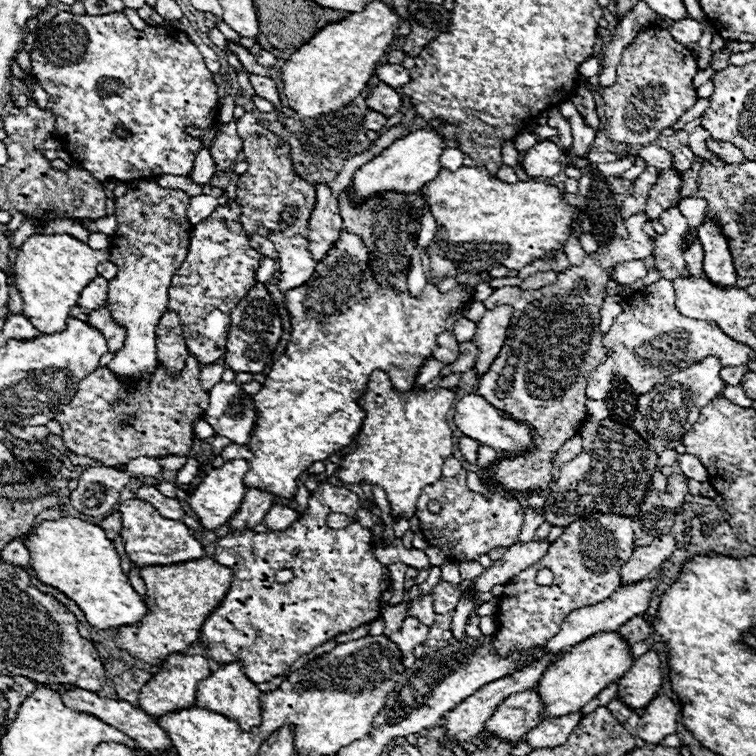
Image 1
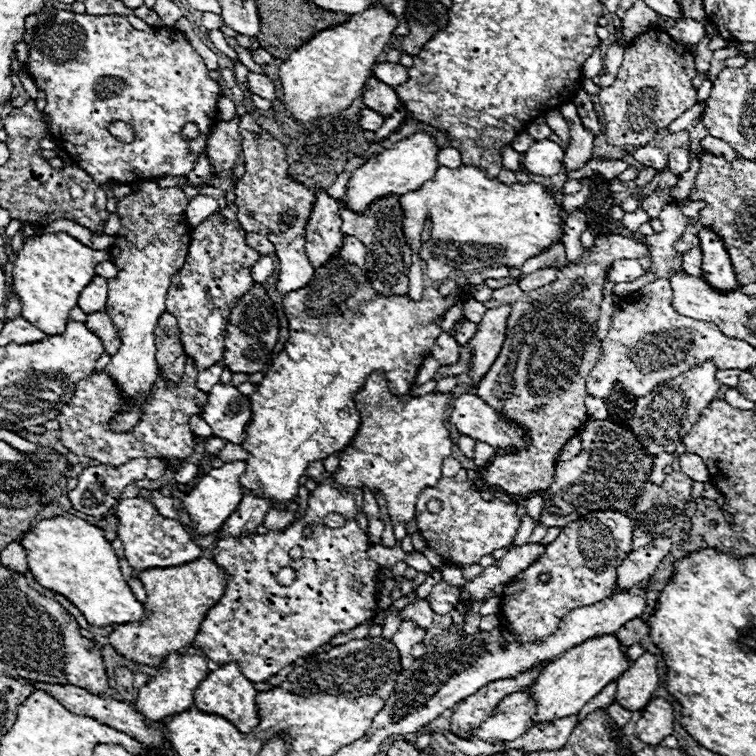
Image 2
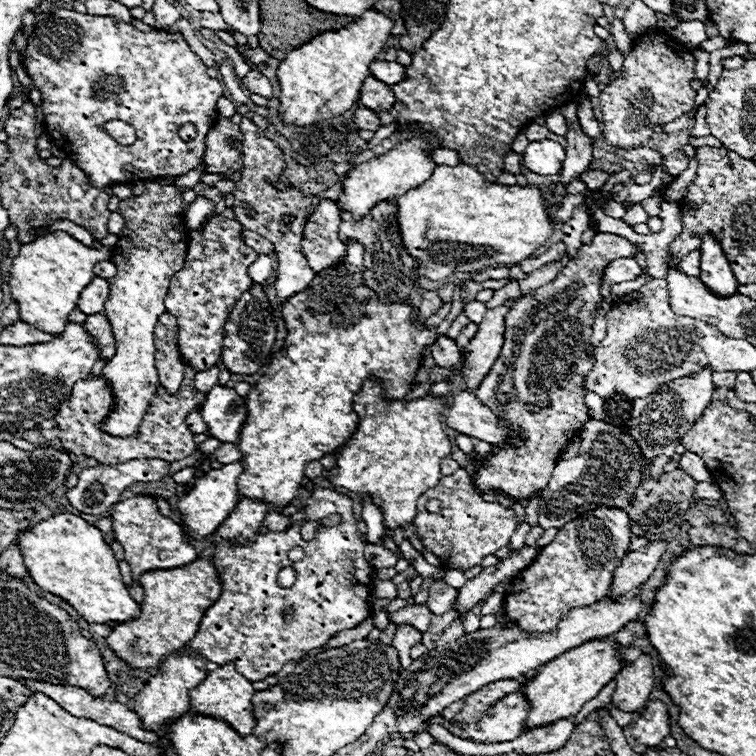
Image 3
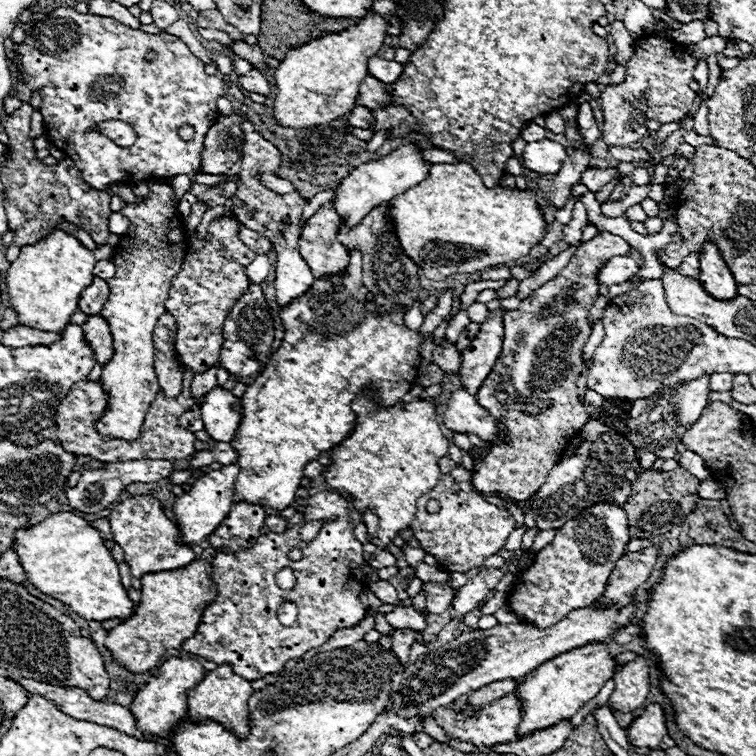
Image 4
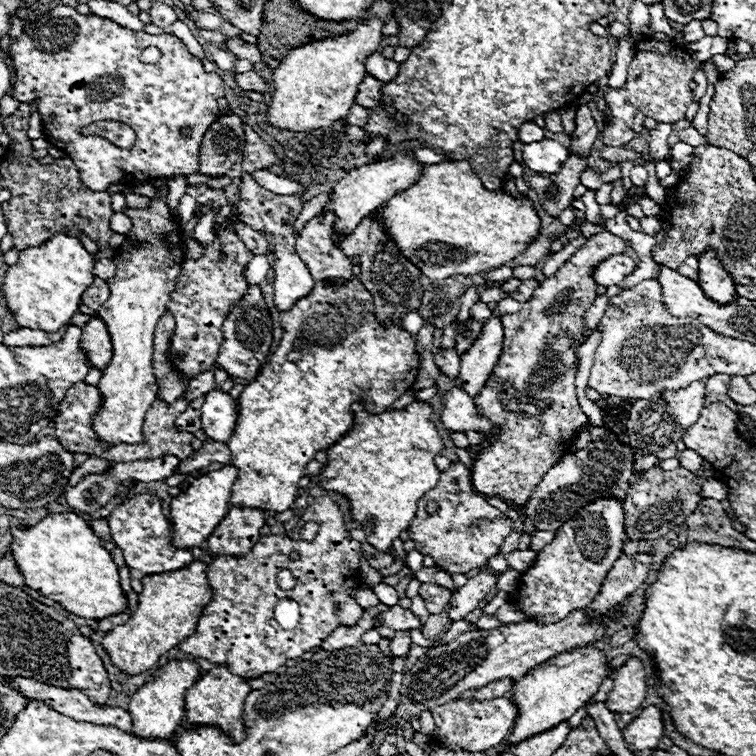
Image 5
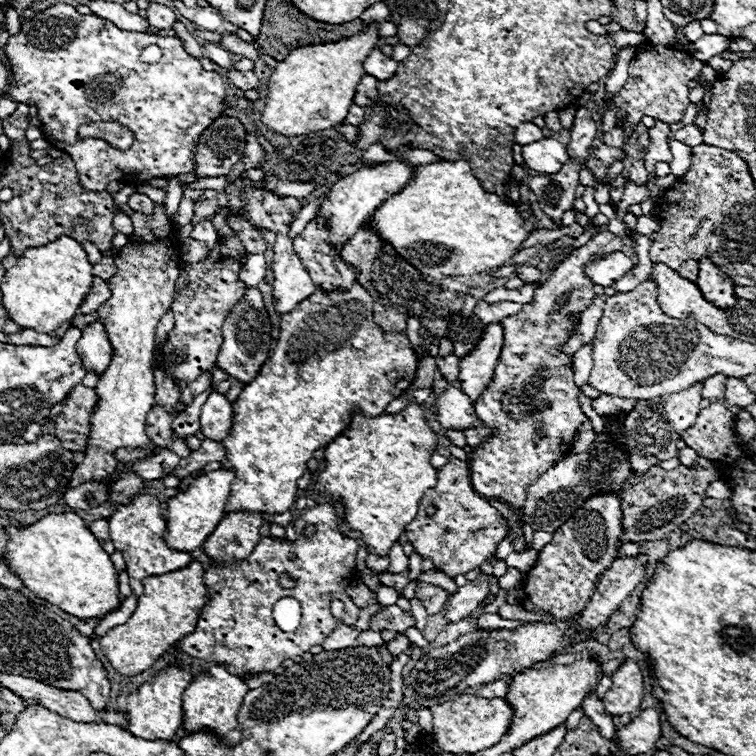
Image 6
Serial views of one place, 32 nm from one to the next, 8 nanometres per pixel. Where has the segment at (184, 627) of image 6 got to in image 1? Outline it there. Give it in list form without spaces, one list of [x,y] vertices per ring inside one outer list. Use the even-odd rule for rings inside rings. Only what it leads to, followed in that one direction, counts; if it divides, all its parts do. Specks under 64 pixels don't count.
[[[212,558],[188,560],[186,564],[144,566],[140,576],[146,582],[148,614],[132,626],[122,626],[116,644],[152,666],[164,664],[170,654],[182,652],[198,640],[202,624],[224,600],[232,582],[232,570]]]

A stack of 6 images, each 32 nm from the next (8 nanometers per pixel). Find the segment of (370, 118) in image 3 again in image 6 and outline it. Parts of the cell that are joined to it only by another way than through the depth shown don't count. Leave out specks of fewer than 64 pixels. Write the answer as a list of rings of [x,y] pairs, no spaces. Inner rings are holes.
[[[352,104],[350,112],[348,112],[348,116],[346,116],[346,122],[348,122],[348,124],[352,124],[352,126],[360,126],[360,124],[364,122],[364,118],[366,118],[364,108],[360,108],[358,104]]]

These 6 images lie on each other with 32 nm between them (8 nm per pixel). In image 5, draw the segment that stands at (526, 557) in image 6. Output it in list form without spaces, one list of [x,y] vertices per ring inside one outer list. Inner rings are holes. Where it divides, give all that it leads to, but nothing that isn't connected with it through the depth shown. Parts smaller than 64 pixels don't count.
[[[515,550],[506,558],[508,566],[519,572],[525,572],[534,563],[537,552],[528,550]]]

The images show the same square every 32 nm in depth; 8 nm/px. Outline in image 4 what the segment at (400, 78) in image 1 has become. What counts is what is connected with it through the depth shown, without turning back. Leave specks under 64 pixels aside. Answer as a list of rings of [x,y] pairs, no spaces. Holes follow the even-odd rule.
[[[374,56],[374,58],[368,62],[368,72],[370,72],[370,76],[378,78],[378,80],[384,82],[384,84],[396,82],[396,80],[400,78],[402,70],[404,70],[404,68],[402,68],[398,62],[394,62],[394,60],[384,60],[384,58],[378,58],[378,56]]]

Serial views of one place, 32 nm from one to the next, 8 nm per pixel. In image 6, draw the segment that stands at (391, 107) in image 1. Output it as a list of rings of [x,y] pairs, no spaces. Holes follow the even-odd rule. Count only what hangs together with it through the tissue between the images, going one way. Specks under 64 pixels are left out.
[[[364,76],[364,80],[360,80],[360,84],[356,86],[356,98],[354,104],[360,106],[374,106],[378,98],[378,80],[372,76]]]

